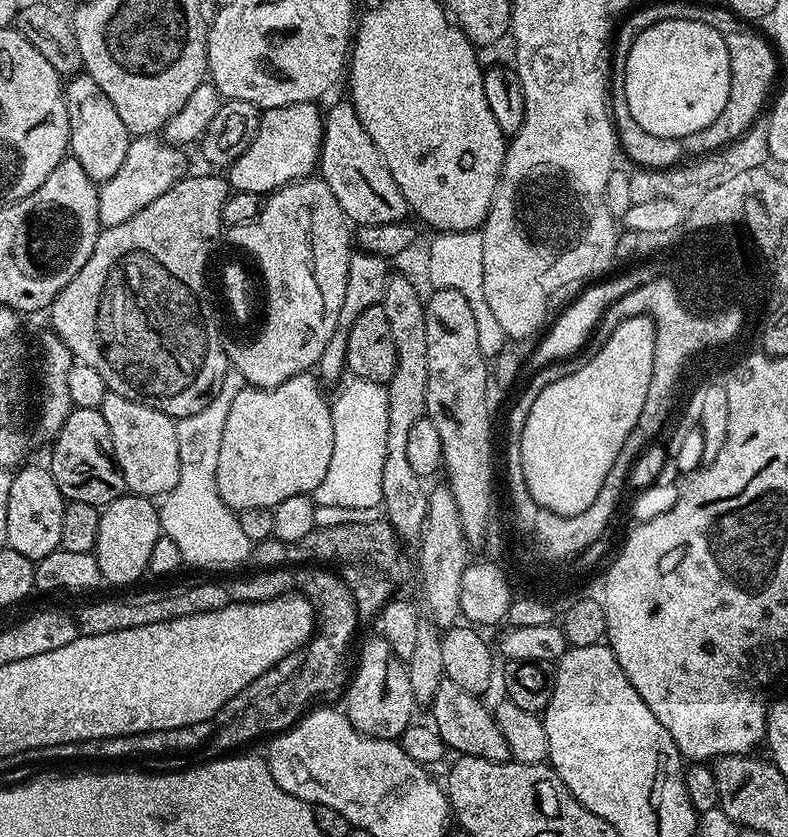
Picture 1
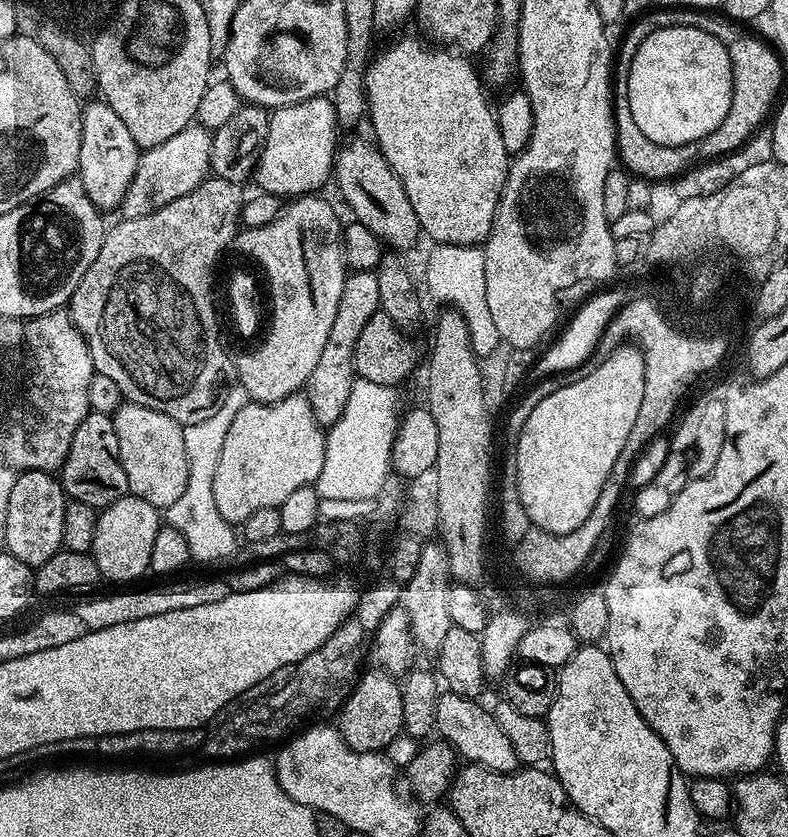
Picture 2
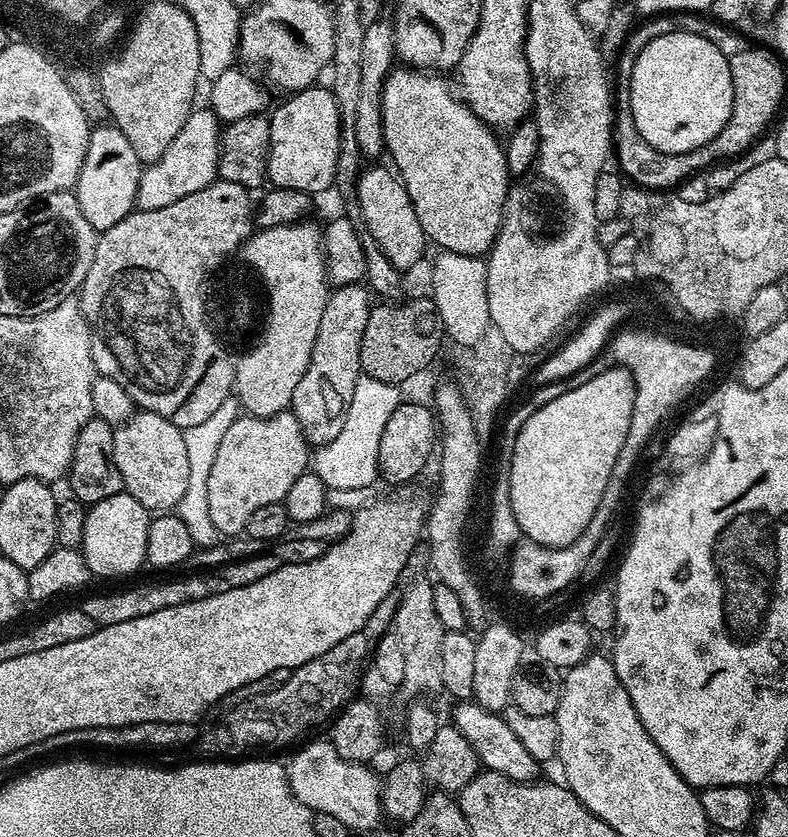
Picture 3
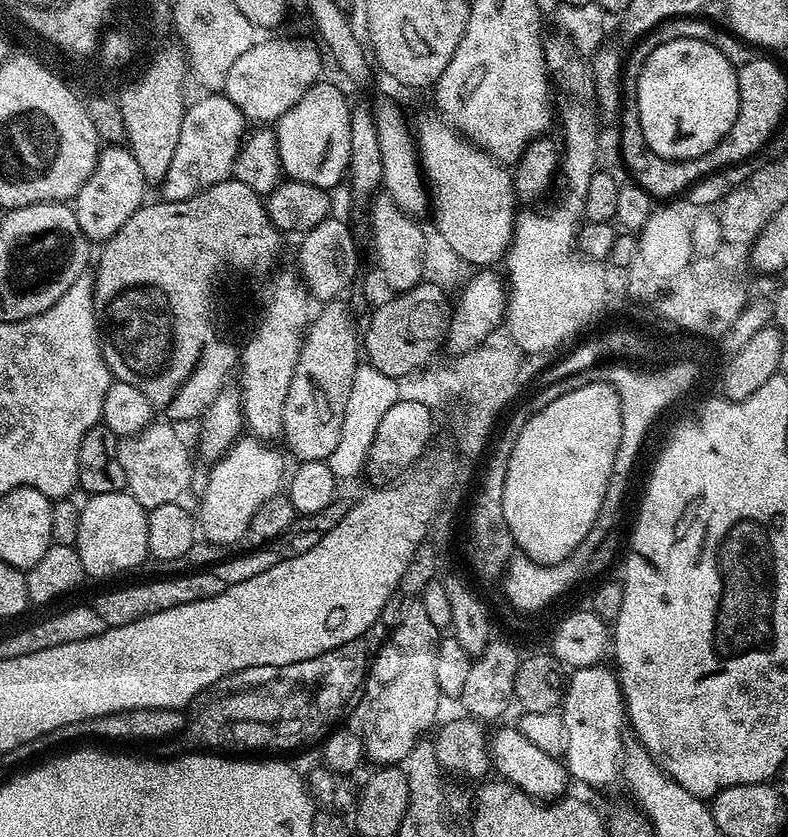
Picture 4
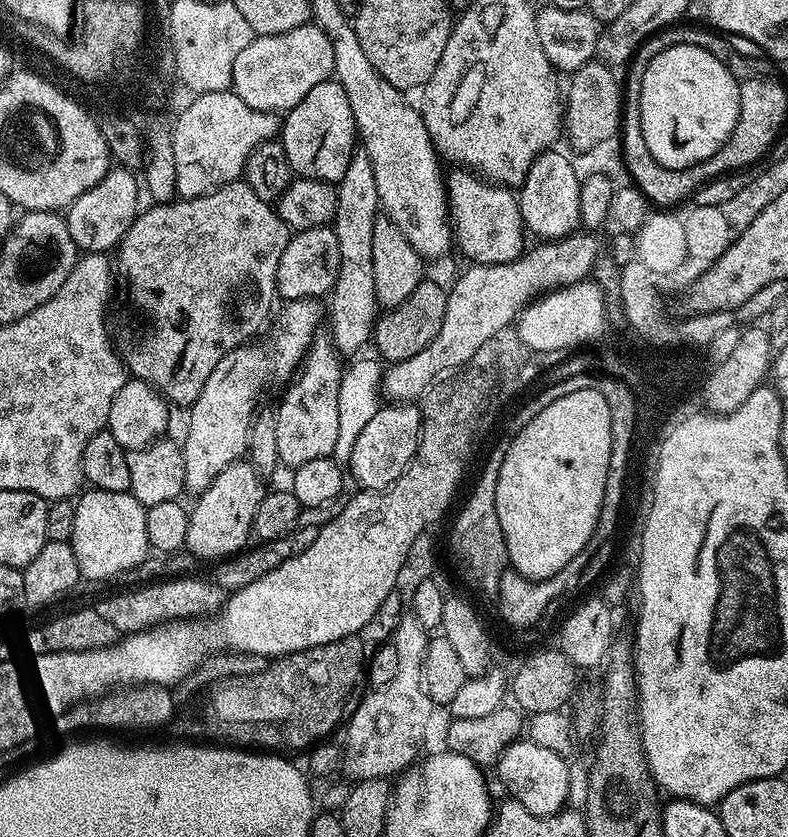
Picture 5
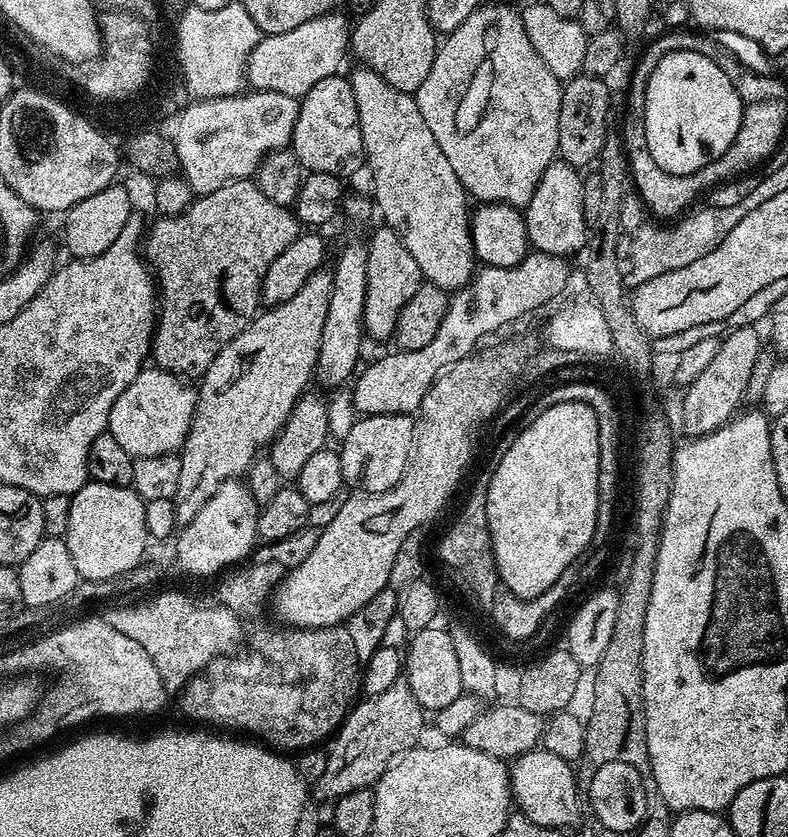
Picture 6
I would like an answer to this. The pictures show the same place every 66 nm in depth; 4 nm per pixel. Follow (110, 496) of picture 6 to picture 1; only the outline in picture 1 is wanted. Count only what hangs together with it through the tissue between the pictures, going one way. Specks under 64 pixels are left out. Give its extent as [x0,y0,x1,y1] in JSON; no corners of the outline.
[94,494,160,584]

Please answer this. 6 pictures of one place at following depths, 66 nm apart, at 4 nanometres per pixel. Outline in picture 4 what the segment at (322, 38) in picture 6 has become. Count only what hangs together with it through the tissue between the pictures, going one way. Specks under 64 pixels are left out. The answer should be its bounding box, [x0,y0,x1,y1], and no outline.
[223,38,322,122]

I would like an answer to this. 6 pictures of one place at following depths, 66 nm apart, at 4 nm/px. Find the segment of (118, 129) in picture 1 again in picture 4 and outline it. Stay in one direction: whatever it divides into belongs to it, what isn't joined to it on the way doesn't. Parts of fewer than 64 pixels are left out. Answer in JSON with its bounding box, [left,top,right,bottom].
[74,146,146,242]

